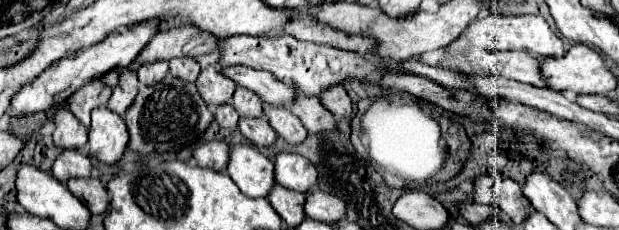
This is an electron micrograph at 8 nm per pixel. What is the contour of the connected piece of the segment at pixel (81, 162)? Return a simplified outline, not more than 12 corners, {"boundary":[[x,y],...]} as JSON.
{"boundary":[[64,150],[52,166],[62,184],[90,178],[90,158]]}

